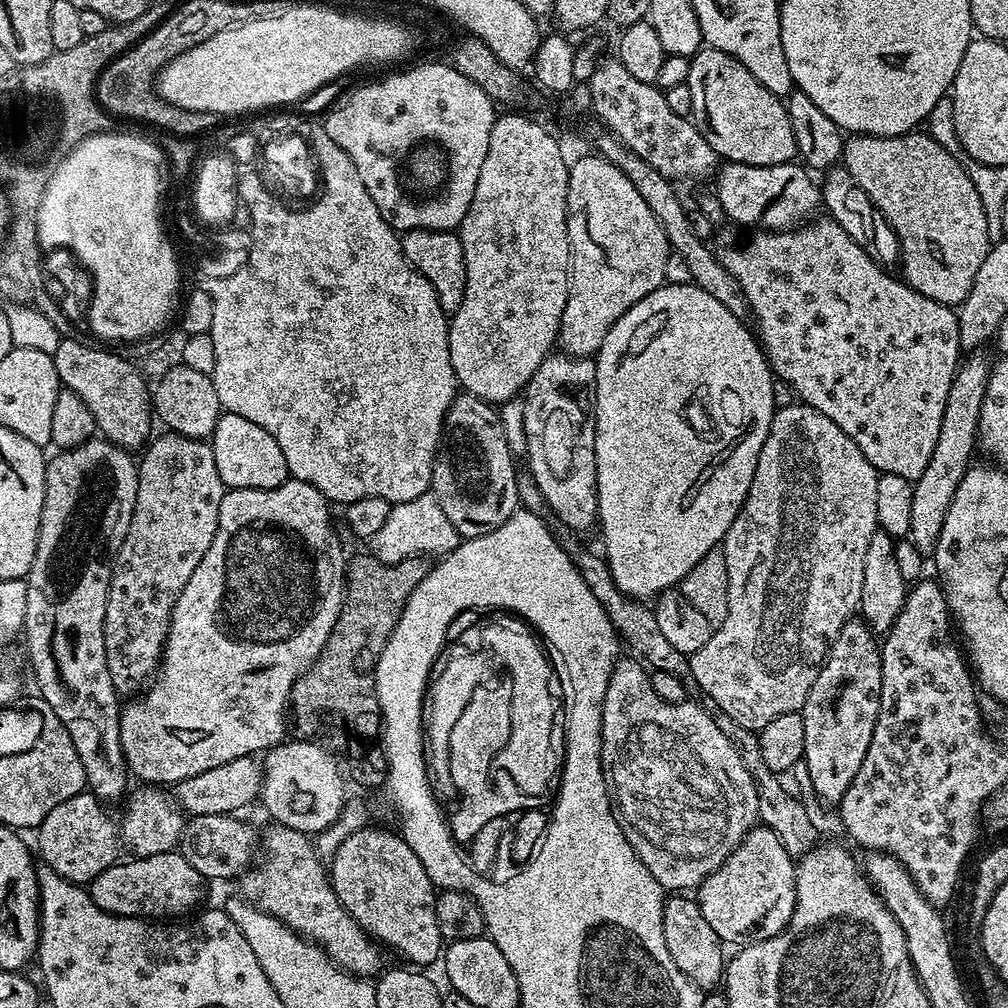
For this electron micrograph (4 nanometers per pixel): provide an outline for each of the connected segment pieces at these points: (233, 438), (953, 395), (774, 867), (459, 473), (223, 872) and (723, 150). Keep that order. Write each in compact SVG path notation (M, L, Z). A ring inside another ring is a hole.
M221 411L210 443L225 489L270 490L282 486L290 479L282 446L278 446L278 442L274 442L274 438L270 438L262 426L250 422L250 418L242 418L242 414Z
M984 354L969 355L957 367L950 394L946 394L946 414L942 414L938 446L934 446L930 466L926 466L922 478L918 478L912 486L914 502L910 506L913 513L910 514L908 536L922 554L935 553L938 534L942 534L942 522L946 522L950 502L954 502L954 490L958 490L958 482L962 482L966 470L970 467L970 461L973 459L972 447L975 449L978 444L982 398L985 397L985 384L993 365L991 359L987 360L980 355Z
M765 826L750 829L718 870L698 889L698 903L714 934L728 946L743 946L777 936L790 922L796 905L796 864L778 834Z
M457 394L444 419L444 435L440 438L440 449L432 467L430 492L442 506L442 510L446 510L446 518L450 518L454 530L458 530L461 538L490 534L490 530L498 530L502 522L511 520L513 514L518 511L518 473L516 474L513 463L514 457L502 430L499 411L484 400L479 400L477 396Z
M202 814L193 816L185 823L178 851L202 874L205 881L228 880L239 877L253 863L252 847L257 847L258 832L251 828L241 817L236 814L219 816L218 814Z
M701 47L691 57L691 62L687 82L692 103L690 119L721 161L750 166L778 166L793 163L797 159L794 126L790 126L788 106L781 97L770 94L770 90L766 90L766 86L762 86L762 82L758 82L758 78L754 78L746 66L742 66L742 62L717 48Z

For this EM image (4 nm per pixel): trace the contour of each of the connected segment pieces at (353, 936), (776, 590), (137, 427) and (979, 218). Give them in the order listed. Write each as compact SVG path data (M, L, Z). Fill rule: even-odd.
M272 822L269 825L268 833L265 836L263 833L262 836L264 857L261 858L260 865L258 865L258 860L255 866L249 867L239 877L239 895L258 910L281 920L286 927L294 930L299 936L303 936L305 940L320 945L321 950L345 972L351 972L352 975L361 978L375 977L385 967L384 956L380 953L381 945L369 937L368 933L360 927L360 923L347 912L340 899L334 894L325 861L323 864L319 854L312 849L312 844L308 841L311 839L305 833L294 830L285 824Z
M795 402L785 409L777 409L770 422L770 430L766 434L766 442L762 442L762 450L758 454L758 466L754 466L754 482L750 482L750 490L746 494L740 513L734 518L730 530L724 535L723 549L726 554L726 574L728 575L728 593L730 594L730 610L726 614L726 622L722 622L712 633L710 642L702 646L702 650L693 652L690 659L692 670L698 685L738 723L751 732L759 733L766 722L774 722L778 714L800 712L806 702L806 694L810 694L810 686L814 686L814 678L818 678L820 667L828 656L834 638L838 638L838 630L846 626L848 620L857 615L862 598L862 565L866 562L866 546L870 538L878 530L878 473L870 462L866 462L866 454L854 446L854 442L826 414L818 414L808 404Z
M80 338L61 339L52 361L61 385L90 406L90 414L94 414L94 422L103 439L129 450L143 449L149 443L154 425L150 384L135 363L132 365L126 357L115 356L104 348L91 348Z
M913 130L901 136L856 134L845 143L842 157L843 167L848 169L854 182L858 182L862 190L866 190L877 213L884 216L894 234L898 234L904 283L918 290L918 294L949 306L959 306L966 294L970 294L978 266L982 266L982 258L986 258L990 247L982 198L978 198L974 182L970 182L967 167L963 163L959 164L956 159L948 149L931 140L924 130Z

